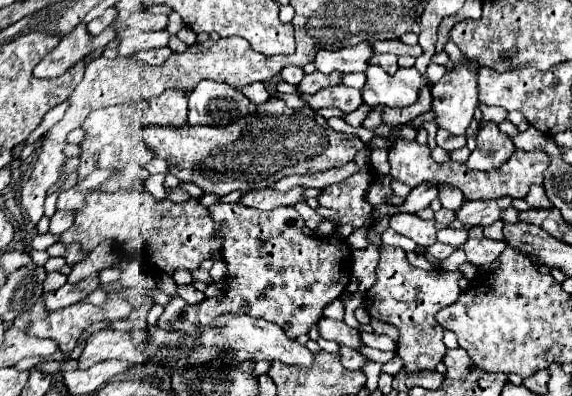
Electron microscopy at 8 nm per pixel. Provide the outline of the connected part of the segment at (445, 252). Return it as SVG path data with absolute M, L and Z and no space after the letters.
M435 242L431 248L427 248L429 254L433 254L433 258L439 258L439 260L445 260L449 258L453 252L457 252L459 248L455 246L447 246L447 244L441 244L441 242Z

